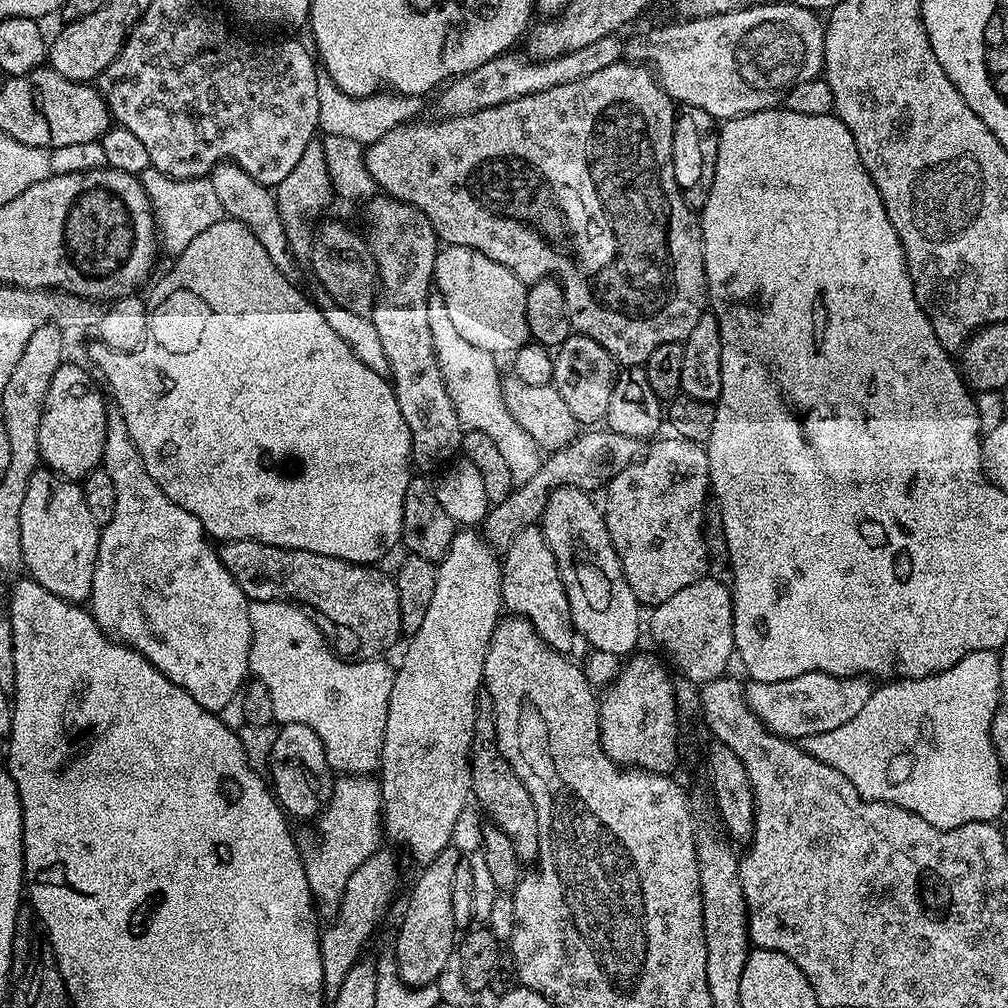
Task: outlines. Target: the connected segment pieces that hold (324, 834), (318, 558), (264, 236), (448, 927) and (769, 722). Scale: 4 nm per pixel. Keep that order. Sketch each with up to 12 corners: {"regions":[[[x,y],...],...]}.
{"regions":[[[379,783],[332,788],[304,856],[317,913],[332,918],[354,870],[381,847]],[[257,540],[220,561],[249,601],[287,600],[337,656],[402,636],[379,567]],[[236,164],[210,179],[224,216],[244,223],[280,273],[297,261],[275,195]],[[449,846],[423,865],[396,932],[396,973],[436,984],[454,960]],[[798,674],[744,697],[776,736],[803,742],[850,722],[871,679]]]}

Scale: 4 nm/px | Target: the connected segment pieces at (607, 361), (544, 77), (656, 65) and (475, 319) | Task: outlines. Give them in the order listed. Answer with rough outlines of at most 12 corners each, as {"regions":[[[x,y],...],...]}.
{"regions":[[[589,336],[555,349],[552,384],[577,425],[607,417],[617,360]],[[619,35],[529,62],[495,56],[455,77],[439,115],[490,106],[578,82],[621,59]],[[791,2],[627,41],[677,105],[716,122],[779,108],[824,70]],[[478,250],[436,254],[458,334],[493,354],[529,343],[525,285]]]}

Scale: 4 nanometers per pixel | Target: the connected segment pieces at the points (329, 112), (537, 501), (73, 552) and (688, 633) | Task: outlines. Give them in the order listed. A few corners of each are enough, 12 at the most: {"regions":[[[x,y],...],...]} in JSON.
{"regions":[[[318,82],[319,131],[367,146],[419,117],[419,96],[353,98]],[[607,428],[549,453],[493,505],[482,534],[498,554],[544,515],[549,494],[600,491],[643,443]],[[36,469],[22,501],[27,575],[91,597],[101,531],[77,481]],[[701,578],[655,605],[659,651],[696,686],[734,660],[732,589]]]}

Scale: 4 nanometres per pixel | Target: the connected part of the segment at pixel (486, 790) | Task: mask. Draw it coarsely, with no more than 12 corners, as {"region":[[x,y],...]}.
{"region":[[487,690],[476,696],[472,796],[535,861],[538,814],[530,790],[496,744]]}

